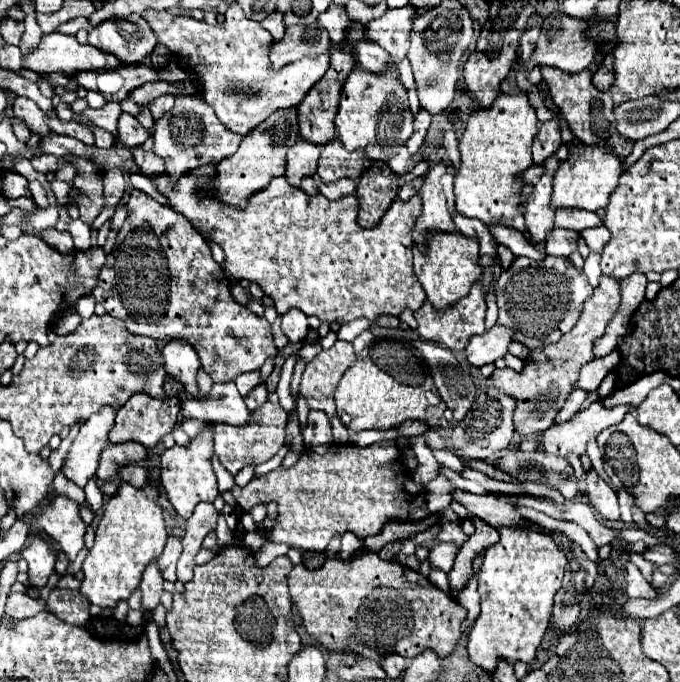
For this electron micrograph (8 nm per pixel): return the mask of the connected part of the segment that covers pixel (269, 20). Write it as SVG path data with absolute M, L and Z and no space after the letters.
M272 11L268 13L268 17L262 21L262 27L268 29L274 35L274 41L280 41L284 37L286 25L284 25L284 15L280 11Z

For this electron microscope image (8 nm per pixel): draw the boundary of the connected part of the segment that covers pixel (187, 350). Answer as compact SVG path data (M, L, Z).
M170 339L162 347L162 357L164 357L166 373L170 377L176 377L184 385L184 391L188 395L204 399L196 387L196 371L200 367L200 359L196 355L196 349L188 341Z

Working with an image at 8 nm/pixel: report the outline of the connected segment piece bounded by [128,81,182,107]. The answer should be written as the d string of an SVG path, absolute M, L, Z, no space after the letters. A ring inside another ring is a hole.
M154 81L154 83L144 83L144 85L140 85L138 89L130 91L128 97L132 97L138 105L146 107L150 101L154 101L156 97L166 95L166 93L180 95L180 93L182 93L182 87L174 87L174 85L166 83L166 81Z

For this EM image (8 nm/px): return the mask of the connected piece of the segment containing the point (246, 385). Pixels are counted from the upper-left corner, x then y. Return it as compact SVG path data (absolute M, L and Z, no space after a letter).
M252 371L252 373L244 373L244 375L240 375L238 379L236 379L236 387L238 387L238 391L240 391L240 395L248 395L256 385L260 385L262 383L262 375L260 375L260 371Z

